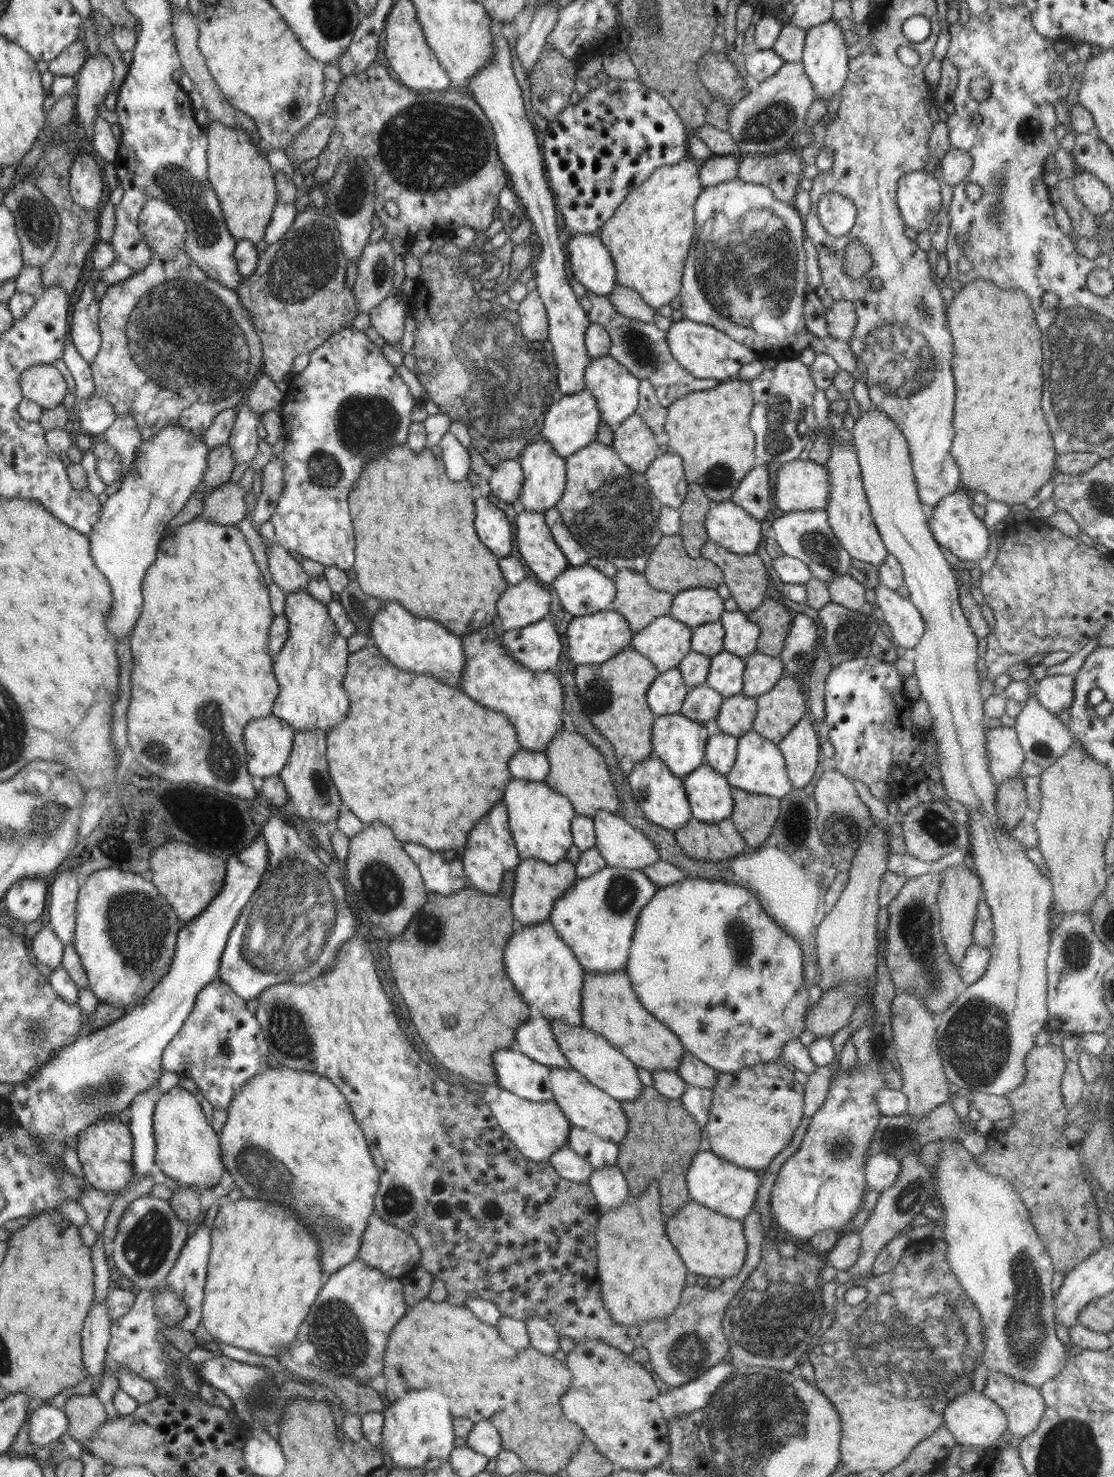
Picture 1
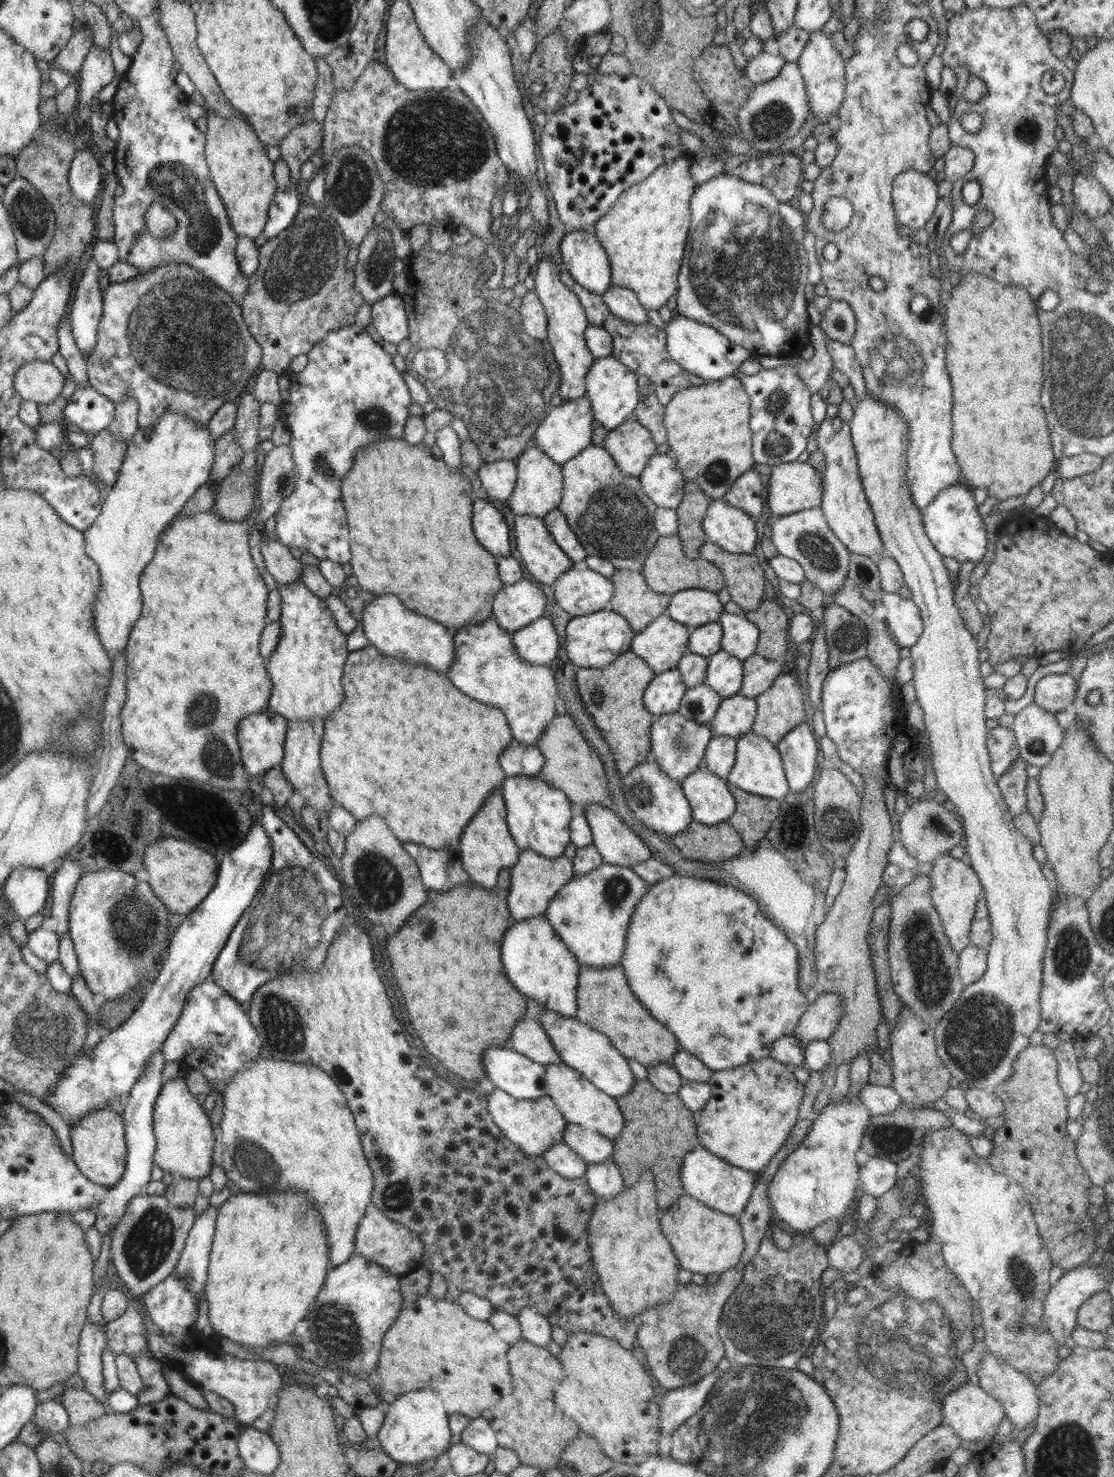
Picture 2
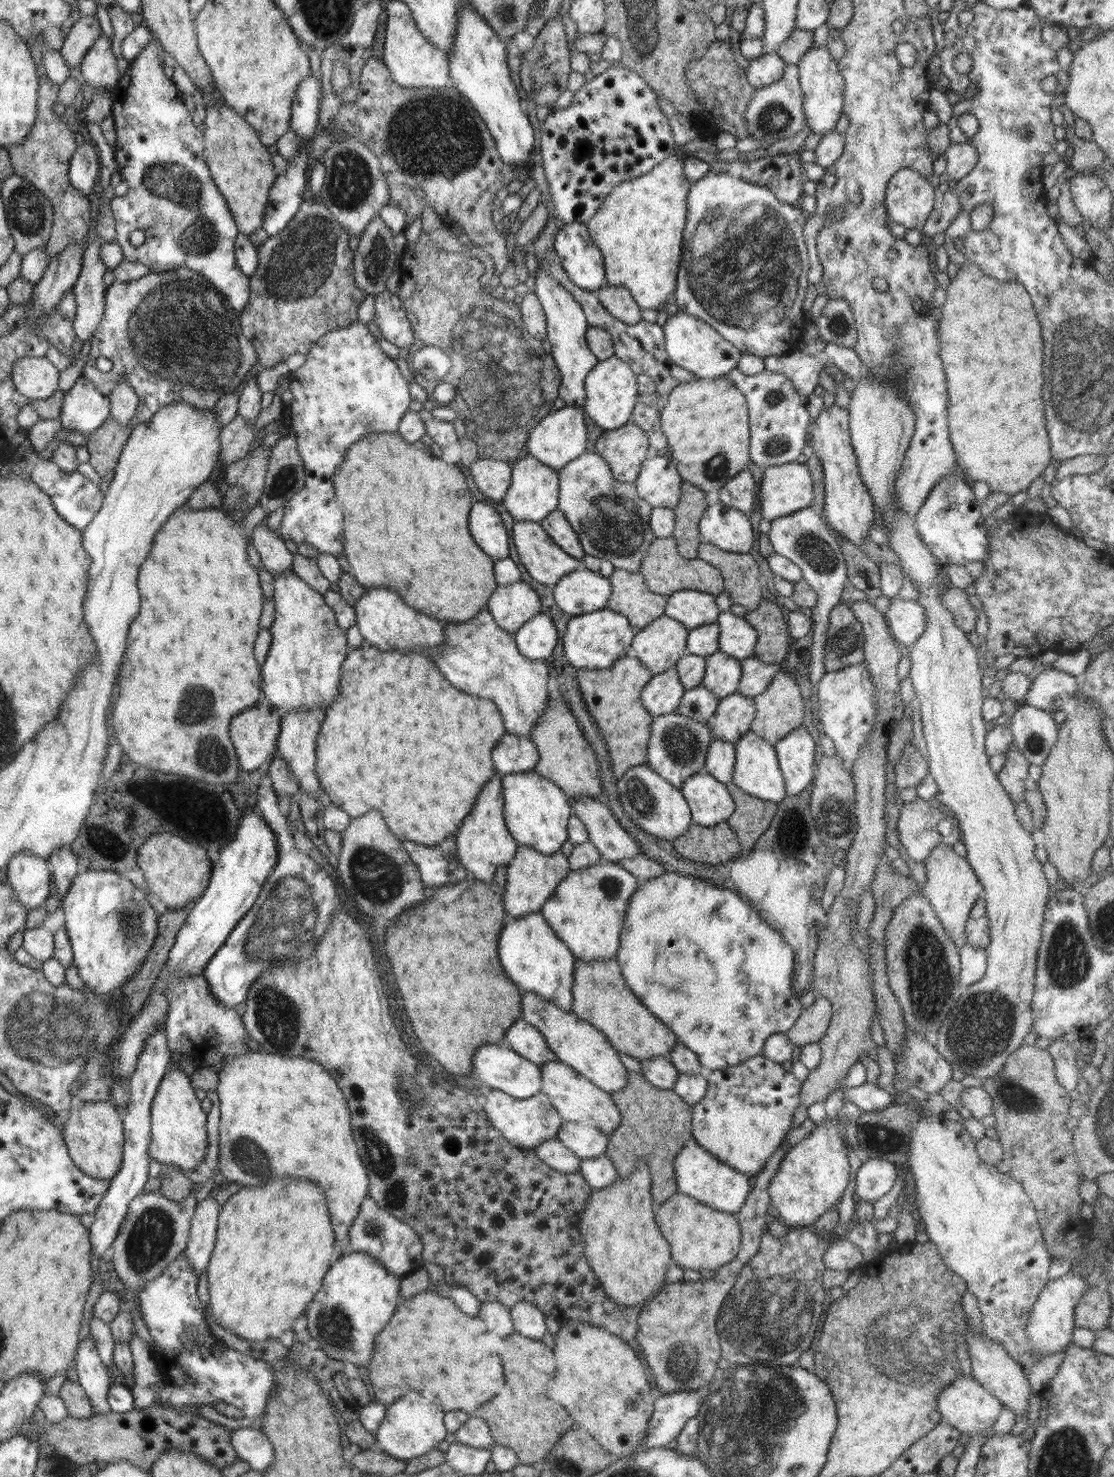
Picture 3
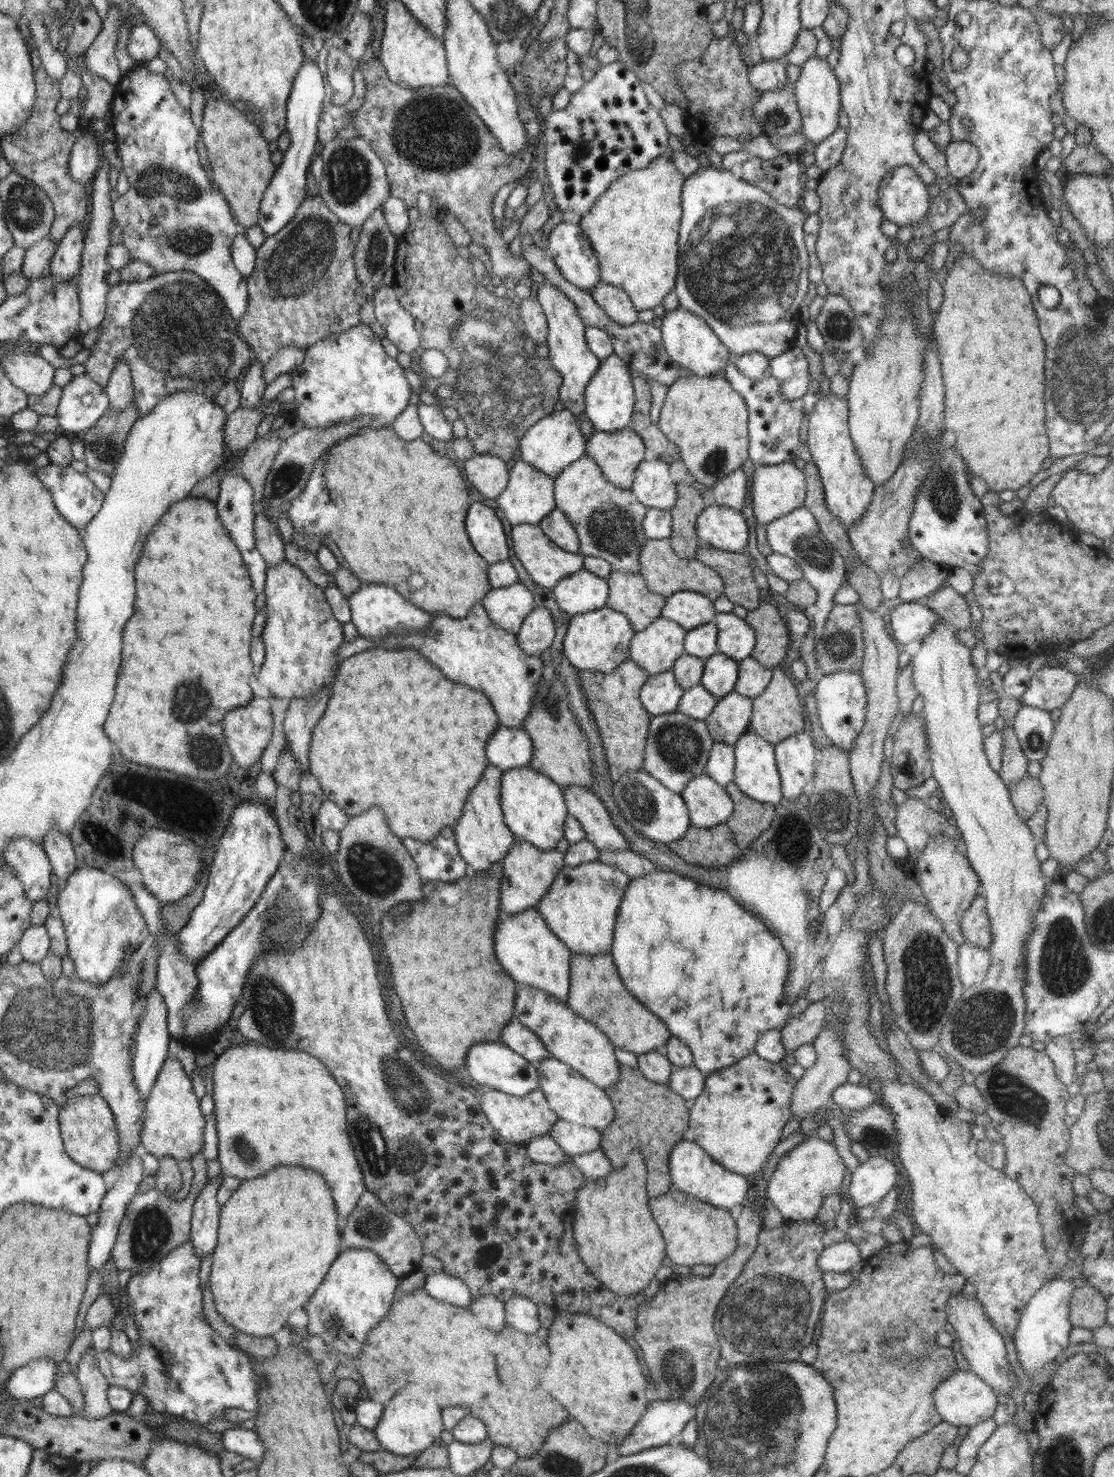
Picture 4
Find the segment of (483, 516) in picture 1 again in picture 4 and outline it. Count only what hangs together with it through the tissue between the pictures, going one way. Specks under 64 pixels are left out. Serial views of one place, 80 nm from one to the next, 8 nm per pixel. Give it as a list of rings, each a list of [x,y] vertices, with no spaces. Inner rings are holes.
[[[477,501],[469,504],[466,514],[466,533],[475,551],[489,564],[509,560],[506,532],[494,509]]]

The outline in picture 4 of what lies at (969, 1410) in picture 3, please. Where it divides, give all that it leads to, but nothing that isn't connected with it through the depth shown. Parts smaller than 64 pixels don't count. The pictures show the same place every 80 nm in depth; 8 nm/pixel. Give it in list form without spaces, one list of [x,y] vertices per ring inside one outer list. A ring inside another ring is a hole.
[[[959,1369],[934,1390],[933,1400],[941,1420],[956,1428],[960,1426],[972,1428],[972,1426],[978,1426],[978,1424],[994,1418],[998,1402],[997,1394],[988,1384],[985,1384],[971,1371]]]

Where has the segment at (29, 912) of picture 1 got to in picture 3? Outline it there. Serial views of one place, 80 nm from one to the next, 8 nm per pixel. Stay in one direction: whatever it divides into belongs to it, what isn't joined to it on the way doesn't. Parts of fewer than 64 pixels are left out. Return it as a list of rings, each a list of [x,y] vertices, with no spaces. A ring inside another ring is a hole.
[[[18,853],[8,861],[4,876],[26,912],[45,904],[50,894],[51,878],[46,859],[32,853]]]

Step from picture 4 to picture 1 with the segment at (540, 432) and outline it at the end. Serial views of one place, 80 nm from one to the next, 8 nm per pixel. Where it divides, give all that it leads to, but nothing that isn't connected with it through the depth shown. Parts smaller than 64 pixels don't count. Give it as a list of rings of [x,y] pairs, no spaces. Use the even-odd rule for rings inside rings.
[[[581,390],[576,395],[564,395],[560,401],[554,402],[547,411],[543,428],[539,437],[548,441],[557,454],[566,459],[577,450],[596,441],[598,426],[600,426],[600,411],[596,399],[589,390]]]

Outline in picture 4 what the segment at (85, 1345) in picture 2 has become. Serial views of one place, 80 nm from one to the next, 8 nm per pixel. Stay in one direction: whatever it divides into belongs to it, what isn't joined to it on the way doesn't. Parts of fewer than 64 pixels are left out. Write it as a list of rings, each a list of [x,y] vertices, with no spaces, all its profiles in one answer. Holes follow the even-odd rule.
[[[92,1347],[86,1350],[75,1372],[84,1396],[84,1409],[79,1416],[88,1421],[104,1419],[114,1413],[107,1398],[108,1380],[100,1373],[91,1350]]]

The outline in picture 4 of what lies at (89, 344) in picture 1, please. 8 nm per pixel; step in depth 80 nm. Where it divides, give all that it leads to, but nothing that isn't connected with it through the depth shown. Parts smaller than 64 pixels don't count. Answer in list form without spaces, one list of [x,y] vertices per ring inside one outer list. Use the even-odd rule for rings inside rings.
[[[104,157],[102,166],[96,171],[92,181],[92,210],[90,210],[90,227],[84,234],[86,235],[83,239],[83,251],[81,254],[81,269],[78,274],[78,292],[79,301],[81,306],[81,315],[79,322],[79,331],[87,333],[88,330],[94,330],[101,326],[102,320],[104,320],[105,312],[107,309],[107,301],[110,297],[109,290],[111,289],[106,281],[106,275],[111,269],[111,266],[107,261],[107,254],[111,245],[109,239],[110,231],[113,224],[113,209],[112,209],[112,198],[110,192],[110,181],[108,181],[108,170],[111,165],[108,160]]]

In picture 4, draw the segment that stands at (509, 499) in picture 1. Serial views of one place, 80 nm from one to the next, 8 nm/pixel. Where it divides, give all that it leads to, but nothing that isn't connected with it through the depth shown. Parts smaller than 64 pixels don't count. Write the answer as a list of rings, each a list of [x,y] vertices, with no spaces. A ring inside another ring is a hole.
[[[474,453],[472,458],[464,461],[464,474],[478,492],[486,498],[497,499],[506,488],[510,476],[510,464],[498,456],[484,456]]]

